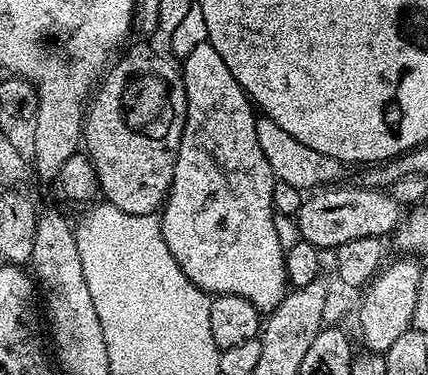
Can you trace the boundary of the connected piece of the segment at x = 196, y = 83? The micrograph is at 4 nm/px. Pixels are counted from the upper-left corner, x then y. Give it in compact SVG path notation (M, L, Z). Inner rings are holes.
M208 41L198 43L192 53L188 53L181 60L182 80L186 90L186 120L184 121L184 133L180 141L180 149L176 157L174 166L174 180L170 186L169 196L164 204L160 215L160 230L172 257L180 265L180 269L192 280L200 290L213 297L216 295L239 295L248 301L252 301L259 312L271 313L278 308L281 301L288 294L288 280L286 276L286 254L282 249L280 237L276 233L274 218L276 216L273 191L276 182L272 173L272 165L264 158L264 153L260 150L260 141L256 141L256 111L252 106L252 100L246 91L232 77L228 65L224 65L224 57L216 53L216 49Z

